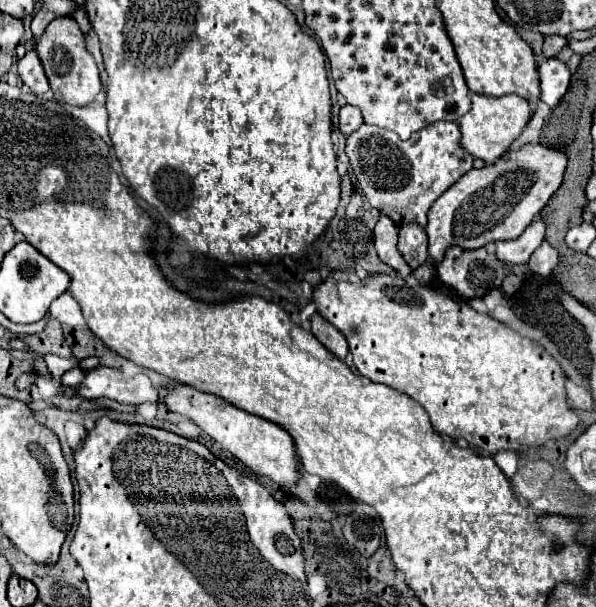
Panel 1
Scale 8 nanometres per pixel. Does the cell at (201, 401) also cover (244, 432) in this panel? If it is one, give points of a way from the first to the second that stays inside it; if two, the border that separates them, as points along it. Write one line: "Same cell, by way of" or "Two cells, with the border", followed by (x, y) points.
Same cell, by way of (225, 433)

